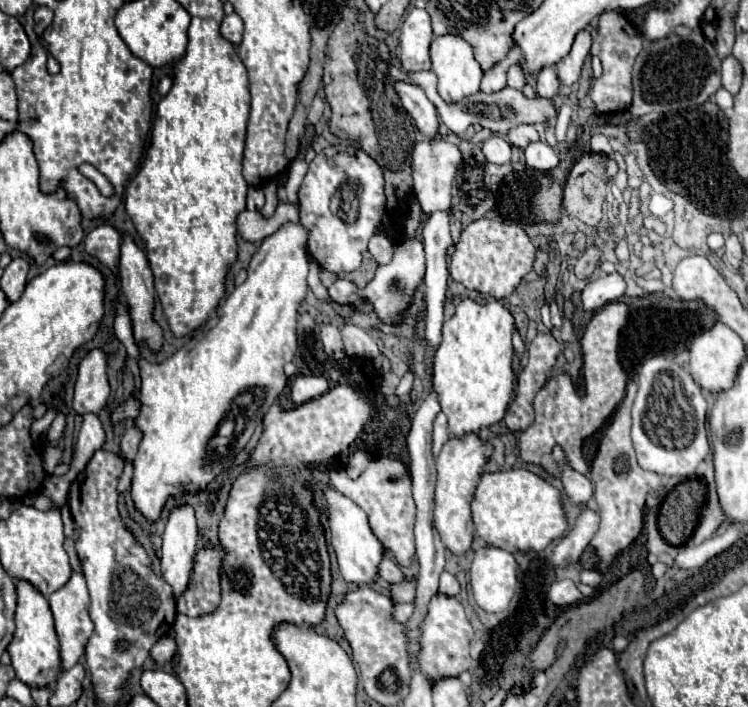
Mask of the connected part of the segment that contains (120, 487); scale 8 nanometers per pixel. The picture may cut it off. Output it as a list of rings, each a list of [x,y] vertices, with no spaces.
[[[132,461],[124,463],[124,469],[117,485],[117,491],[123,493],[131,487],[131,478],[133,473]]]

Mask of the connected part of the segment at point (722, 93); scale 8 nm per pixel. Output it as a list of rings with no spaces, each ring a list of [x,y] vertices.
[[[722,87],[722,89],[718,89],[716,93],[714,93],[714,101],[720,105],[720,109],[722,111],[730,111],[732,109],[732,95]]]

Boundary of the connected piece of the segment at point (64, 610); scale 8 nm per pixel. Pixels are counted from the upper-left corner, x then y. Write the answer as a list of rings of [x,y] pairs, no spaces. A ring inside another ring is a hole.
[[[72,571],[70,579],[66,581],[66,585],[62,585],[56,593],[52,593],[48,597],[48,603],[50,603],[50,609],[54,613],[54,623],[56,623],[56,633],[58,633],[58,639],[60,639],[60,655],[62,655],[62,669],[70,669],[78,663],[78,659],[82,657],[84,653],[84,647],[86,647],[86,641],[88,637],[92,635],[94,631],[94,623],[90,621],[90,615],[88,615],[88,589],[86,589],[86,581],[84,581],[84,575],[82,573],[76,573]]]

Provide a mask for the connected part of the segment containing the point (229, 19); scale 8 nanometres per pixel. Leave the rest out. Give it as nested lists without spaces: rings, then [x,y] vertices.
[[[232,13],[232,15],[226,15],[222,25],[220,25],[220,33],[224,39],[228,39],[230,43],[238,45],[242,41],[242,33],[244,33],[244,25],[242,25],[242,19]]]

